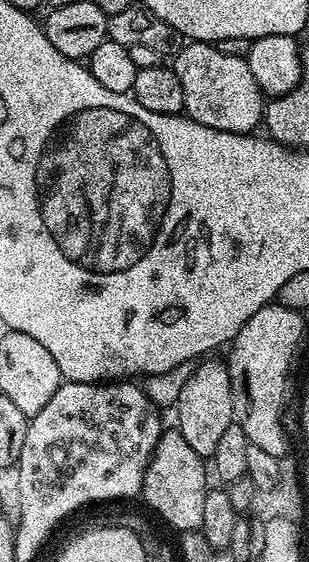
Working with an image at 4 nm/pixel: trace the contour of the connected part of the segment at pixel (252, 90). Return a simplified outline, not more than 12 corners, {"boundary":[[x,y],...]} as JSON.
{"boundary":[[189,41],[175,54],[183,113],[235,134],[266,96],[247,57]]}

